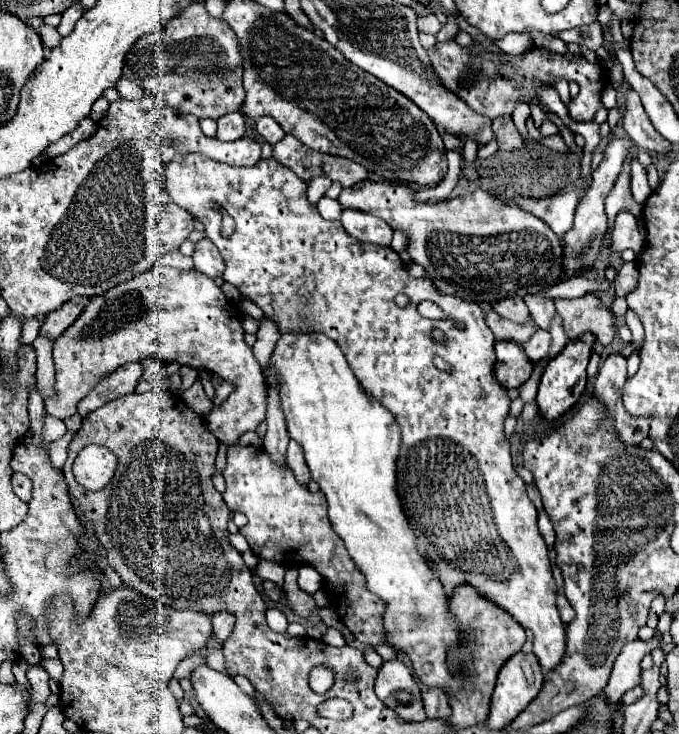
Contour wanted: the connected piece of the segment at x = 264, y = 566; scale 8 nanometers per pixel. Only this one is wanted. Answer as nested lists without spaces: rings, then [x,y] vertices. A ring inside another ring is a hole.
[[[259,559],[256,566],[257,575],[262,580],[269,580],[275,584],[283,583],[286,565],[278,563],[278,561],[268,561],[265,559]]]

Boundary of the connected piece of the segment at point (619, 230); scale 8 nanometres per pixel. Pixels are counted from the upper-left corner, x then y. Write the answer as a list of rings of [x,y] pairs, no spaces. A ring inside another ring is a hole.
[[[628,211],[618,213],[616,223],[614,223],[614,229],[610,233],[610,241],[612,241],[610,247],[608,247],[610,255],[620,255],[626,249],[632,249],[634,253],[640,253],[642,251],[644,239],[638,233],[636,219],[634,219],[632,213],[628,213]]]

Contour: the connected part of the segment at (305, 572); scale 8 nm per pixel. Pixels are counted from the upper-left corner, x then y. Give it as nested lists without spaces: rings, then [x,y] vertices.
[[[300,567],[298,571],[300,571],[300,575],[298,575],[298,585],[300,585],[300,589],[306,591],[306,593],[310,593],[310,595],[314,595],[314,593],[322,587],[320,575],[318,575],[312,567]]]

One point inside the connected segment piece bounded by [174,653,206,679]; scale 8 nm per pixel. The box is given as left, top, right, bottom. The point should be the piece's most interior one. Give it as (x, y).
(183, 670)

